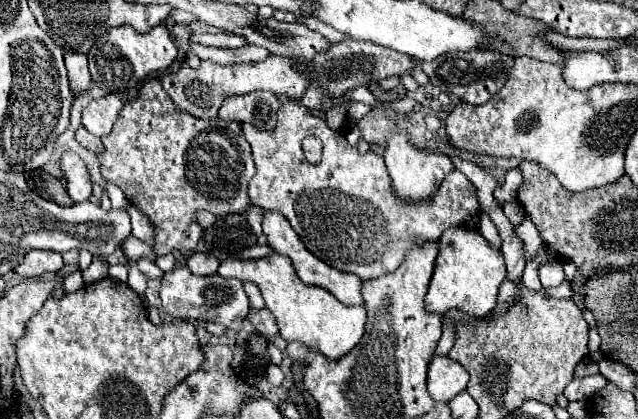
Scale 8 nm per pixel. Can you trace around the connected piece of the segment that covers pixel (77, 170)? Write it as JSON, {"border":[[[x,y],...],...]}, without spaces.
{"border":[[[66,152],[62,154],[58,166],[62,168],[66,182],[68,182],[68,194],[74,202],[86,202],[92,194],[92,180],[86,168],[86,162],[74,154],[74,152]]]}

